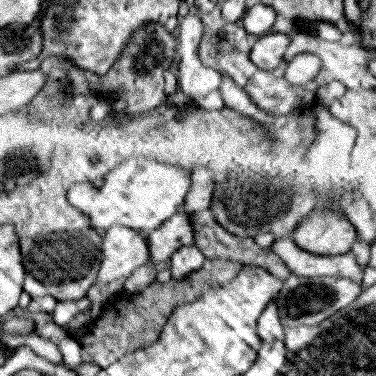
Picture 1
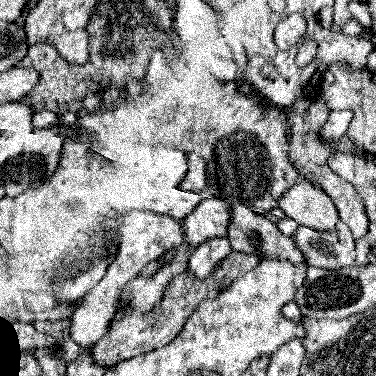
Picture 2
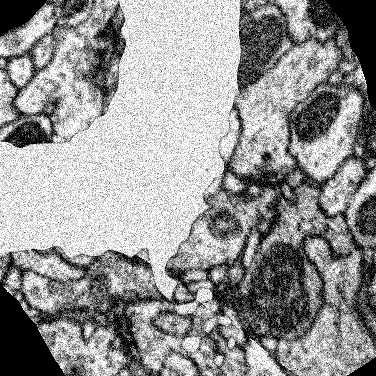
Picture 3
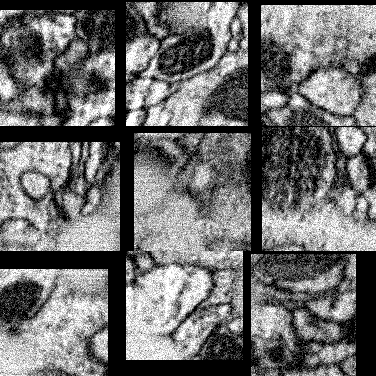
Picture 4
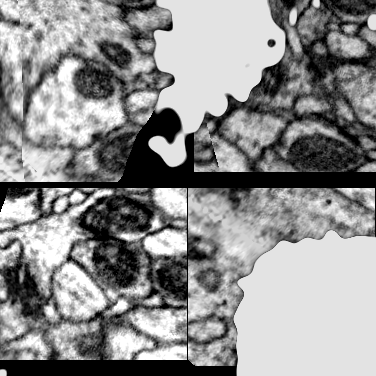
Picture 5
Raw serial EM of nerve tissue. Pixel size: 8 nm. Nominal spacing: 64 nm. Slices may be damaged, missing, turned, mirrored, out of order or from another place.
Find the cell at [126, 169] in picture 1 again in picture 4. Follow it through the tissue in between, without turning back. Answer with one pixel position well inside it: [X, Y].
[160, 304]

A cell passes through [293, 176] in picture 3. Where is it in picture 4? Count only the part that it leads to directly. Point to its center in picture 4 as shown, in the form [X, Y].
[225, 250]

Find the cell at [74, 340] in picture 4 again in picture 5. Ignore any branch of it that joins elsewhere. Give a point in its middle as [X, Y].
[74, 15]

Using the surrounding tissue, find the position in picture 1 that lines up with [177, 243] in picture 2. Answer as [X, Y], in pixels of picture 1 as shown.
[154, 258]

